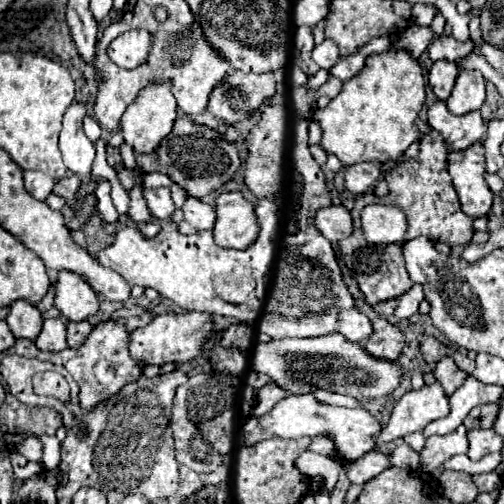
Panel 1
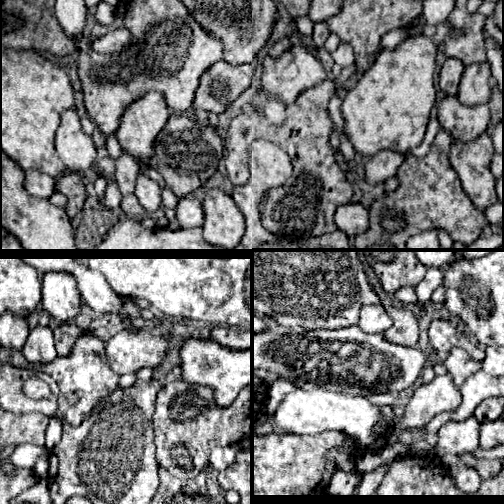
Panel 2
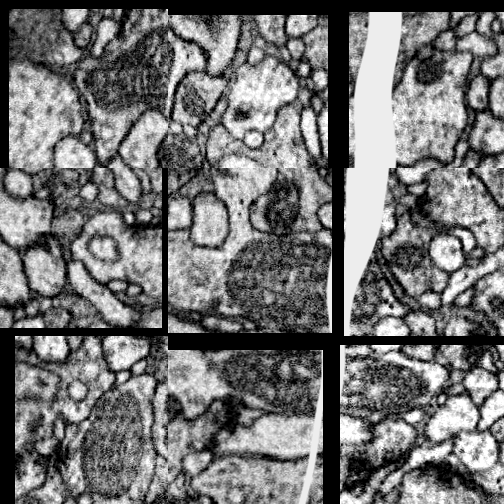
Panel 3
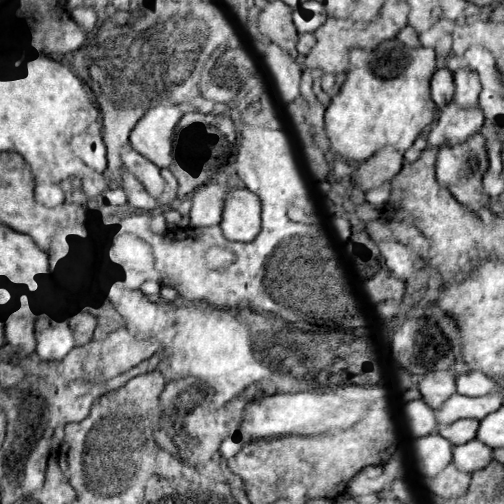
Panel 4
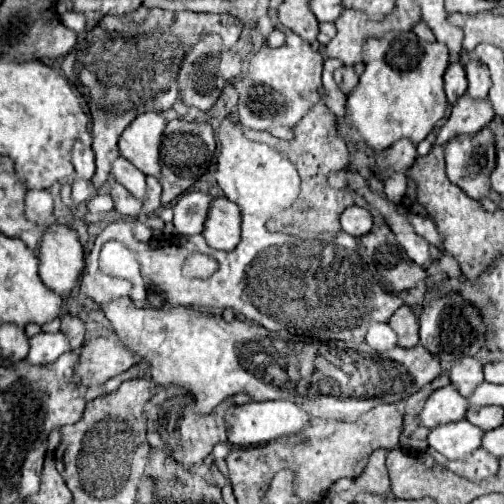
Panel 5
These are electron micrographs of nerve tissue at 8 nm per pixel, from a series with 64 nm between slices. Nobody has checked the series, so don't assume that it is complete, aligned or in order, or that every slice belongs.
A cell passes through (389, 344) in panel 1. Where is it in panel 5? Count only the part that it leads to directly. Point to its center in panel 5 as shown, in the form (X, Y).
(405, 323)

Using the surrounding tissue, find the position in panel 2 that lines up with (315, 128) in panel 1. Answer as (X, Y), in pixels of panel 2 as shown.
(335, 125)

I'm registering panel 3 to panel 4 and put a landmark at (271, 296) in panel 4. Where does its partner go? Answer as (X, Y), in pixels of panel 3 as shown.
(237, 301)

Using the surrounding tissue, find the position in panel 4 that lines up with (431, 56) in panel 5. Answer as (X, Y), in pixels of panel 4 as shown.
(417, 63)

